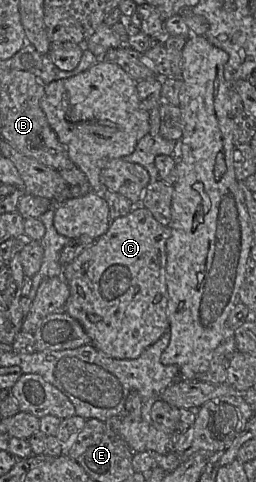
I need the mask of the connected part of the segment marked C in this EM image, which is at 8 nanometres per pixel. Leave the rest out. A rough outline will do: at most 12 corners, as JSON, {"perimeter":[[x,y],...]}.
{"perimeter":[[143,204],[64,266],[104,354],[169,330],[169,226]]}

